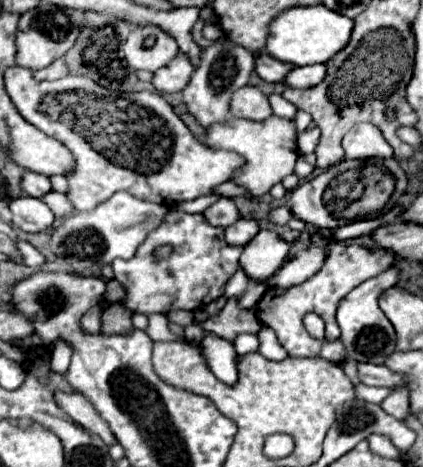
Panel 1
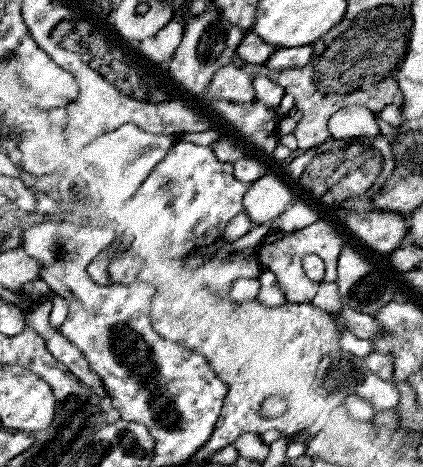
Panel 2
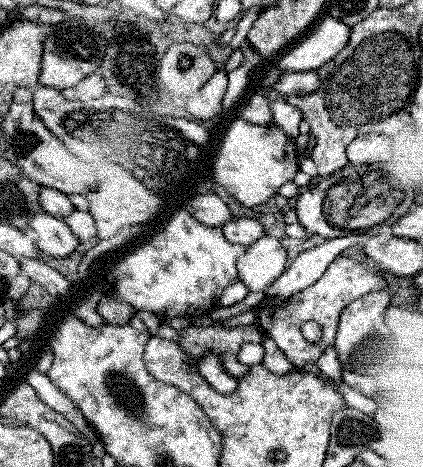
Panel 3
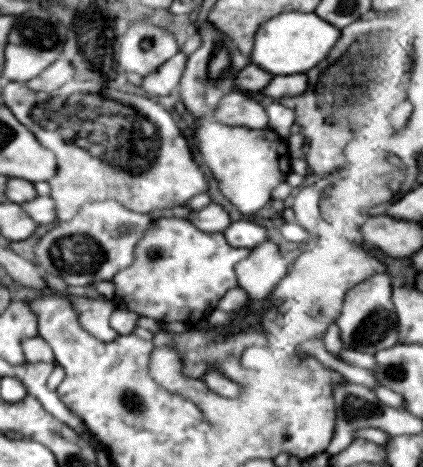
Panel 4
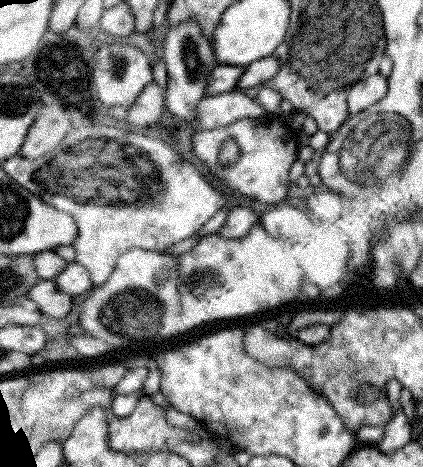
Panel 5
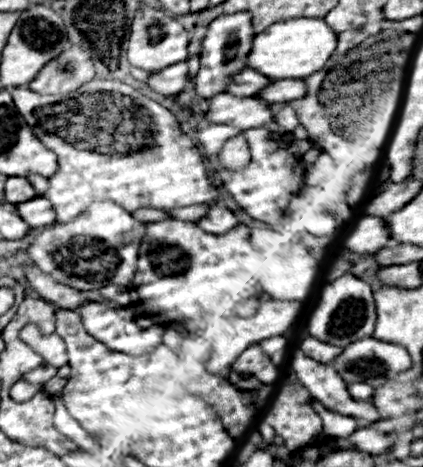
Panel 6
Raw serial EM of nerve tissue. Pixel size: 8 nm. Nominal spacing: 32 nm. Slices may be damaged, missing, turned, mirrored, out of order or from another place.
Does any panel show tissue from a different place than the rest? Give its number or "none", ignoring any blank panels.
none

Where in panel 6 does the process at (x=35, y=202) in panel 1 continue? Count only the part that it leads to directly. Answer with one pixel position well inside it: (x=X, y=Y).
(x=6, y=223)

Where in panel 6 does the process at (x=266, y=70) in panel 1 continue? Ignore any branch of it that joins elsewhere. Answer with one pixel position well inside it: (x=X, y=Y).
(x=248, y=83)

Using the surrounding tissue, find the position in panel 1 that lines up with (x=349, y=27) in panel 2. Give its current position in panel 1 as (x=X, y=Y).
(x=354, y=47)

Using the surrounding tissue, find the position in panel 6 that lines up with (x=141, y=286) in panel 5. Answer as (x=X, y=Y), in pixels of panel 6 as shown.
(x=106, y=239)

